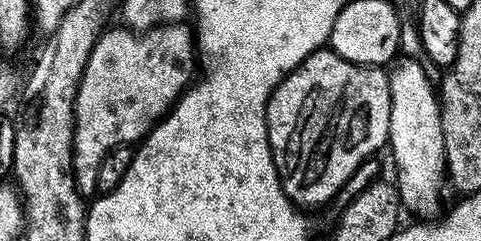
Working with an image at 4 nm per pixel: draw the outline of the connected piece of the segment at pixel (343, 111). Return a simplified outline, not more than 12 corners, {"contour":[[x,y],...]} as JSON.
{"contour":[[312,52],[269,95],[289,199],[389,143],[389,72]]}

